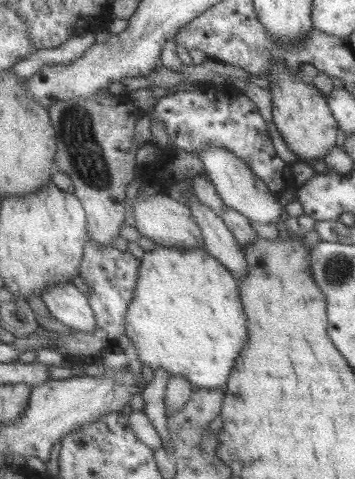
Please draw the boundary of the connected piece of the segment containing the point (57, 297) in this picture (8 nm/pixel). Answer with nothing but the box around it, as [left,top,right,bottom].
[44,283,98,333]

